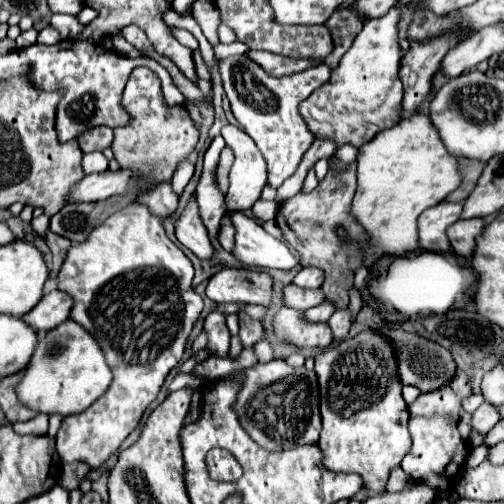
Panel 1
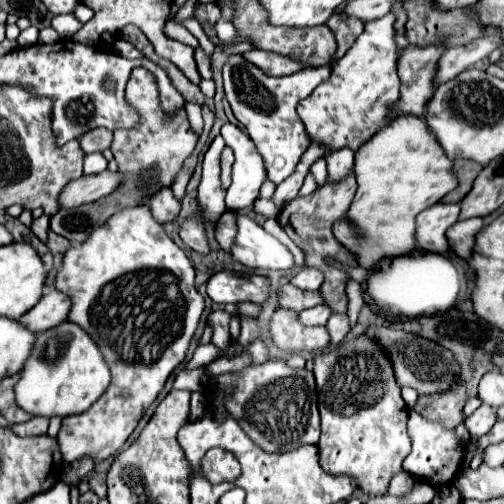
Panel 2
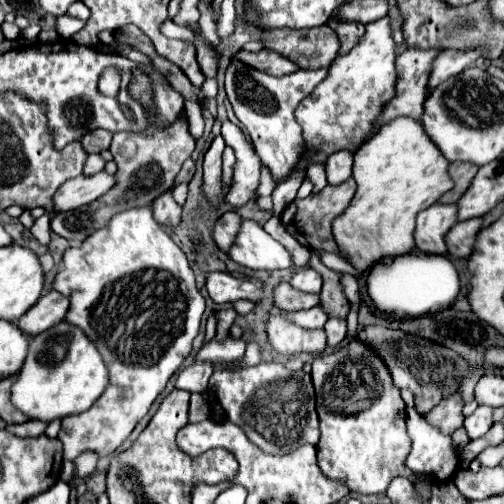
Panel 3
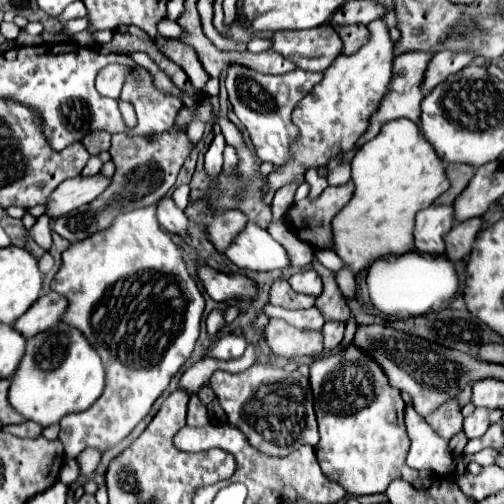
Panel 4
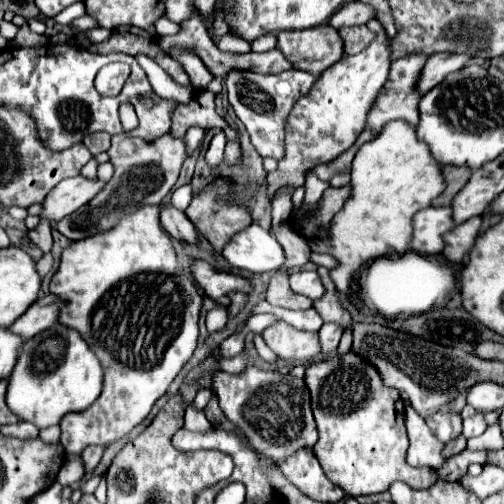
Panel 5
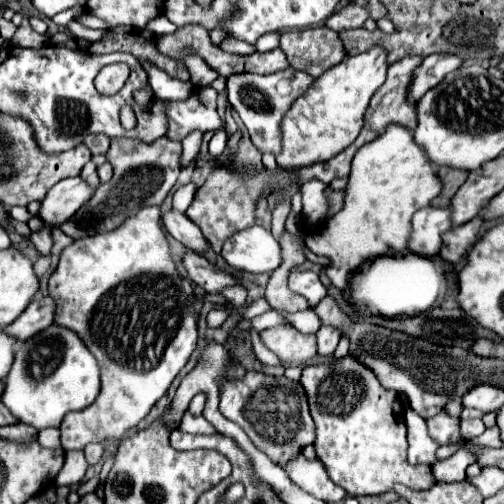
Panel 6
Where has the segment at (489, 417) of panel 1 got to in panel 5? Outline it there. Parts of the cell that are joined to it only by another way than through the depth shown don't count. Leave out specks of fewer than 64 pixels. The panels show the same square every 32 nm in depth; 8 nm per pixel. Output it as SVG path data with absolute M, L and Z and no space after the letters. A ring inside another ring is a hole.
M478 414L478 416L472 416L472 418L466 418L462 422L462 434L466 438L472 438L472 436L480 436L484 434L486 430L486 422L484 422L484 414Z

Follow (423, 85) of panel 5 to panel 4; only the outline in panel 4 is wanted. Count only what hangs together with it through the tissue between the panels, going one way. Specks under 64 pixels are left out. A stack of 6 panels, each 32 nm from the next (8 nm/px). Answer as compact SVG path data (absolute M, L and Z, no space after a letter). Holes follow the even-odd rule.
M438 52L430 58L426 74L424 74L424 82L422 82L422 92L428 94L434 86L438 86L440 82L444 82L450 74L460 72L464 66L468 66L474 60L474 54L468 52Z

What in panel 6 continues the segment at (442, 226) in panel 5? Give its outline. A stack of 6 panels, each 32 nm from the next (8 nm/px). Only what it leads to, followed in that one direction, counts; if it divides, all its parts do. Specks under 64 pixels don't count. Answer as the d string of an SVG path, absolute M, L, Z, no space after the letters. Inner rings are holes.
M420 208L412 218L412 234L408 250L434 258L442 246L442 234L452 228L448 208Z

